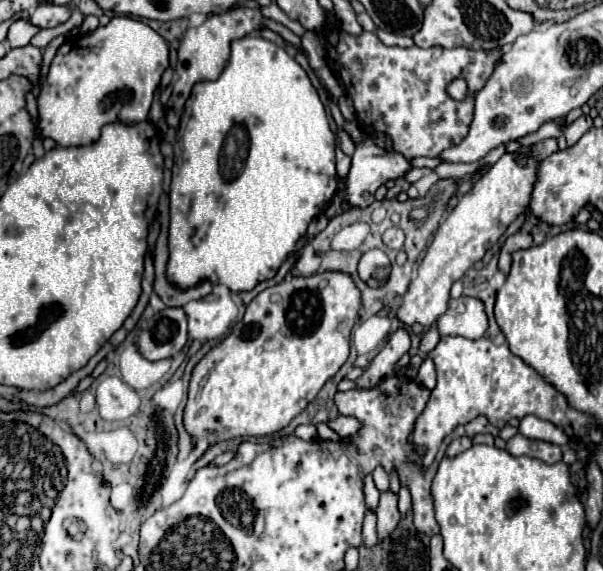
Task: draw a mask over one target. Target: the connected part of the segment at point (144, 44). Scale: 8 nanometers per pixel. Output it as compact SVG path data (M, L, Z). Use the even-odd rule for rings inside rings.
M114 17L106 27L98 27L90 35L68 39L56 53L48 77L38 95L36 129L42 139L50 137L62 147L90 145L100 137L100 129L108 123L136 125L148 119L154 91L160 85L162 73L168 69L168 45L146 23L130 17Z

